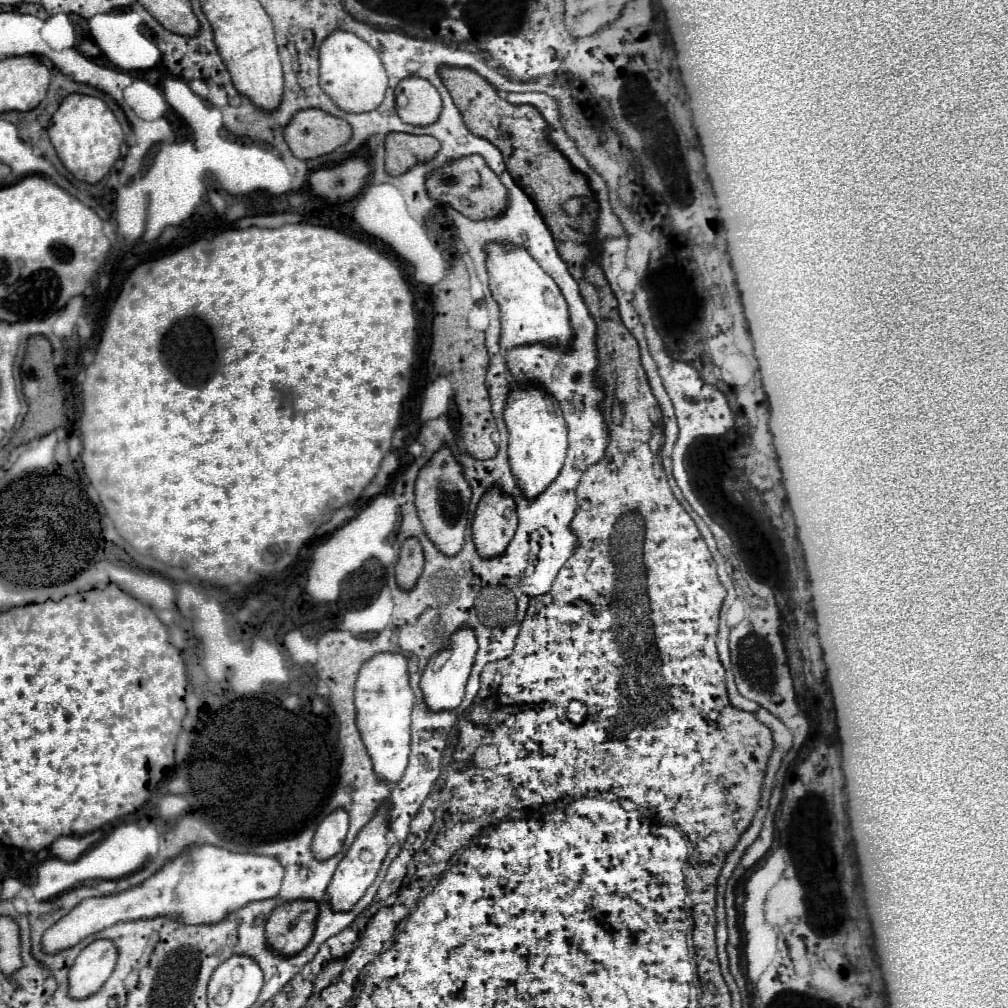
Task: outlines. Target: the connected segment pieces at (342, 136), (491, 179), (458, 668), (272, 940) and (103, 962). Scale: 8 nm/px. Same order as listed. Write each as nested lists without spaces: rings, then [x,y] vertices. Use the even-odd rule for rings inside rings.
[[[304,109],[296,113],[288,129],[284,129],[284,139],[298,159],[316,159],[326,155],[348,143],[350,137],[352,127],[344,119],[320,109]]]
[[[470,155],[470,157],[456,159],[452,163],[448,163],[446,167],[430,173],[430,177],[426,181],[426,187],[428,187],[430,197],[438,199],[444,205],[454,207],[456,211],[460,211],[462,215],[466,215],[468,219],[474,219],[474,221],[494,219],[508,205],[506,187],[500,183],[496,173],[486,165],[486,161],[480,155]]]
[[[462,627],[452,635],[446,649],[442,649],[440,653],[430,657],[426,669],[420,677],[420,689],[422,689],[422,695],[424,695],[424,703],[430,711],[452,711],[462,703],[476,649],[478,649],[478,643],[476,643],[474,631],[470,627]]]
[[[292,901],[276,907],[266,923],[268,949],[292,957],[312,939],[312,921],[316,921],[316,901]]]
[[[94,941],[74,961],[68,973],[68,995],[86,999],[100,991],[116,967],[116,945],[112,941]]]

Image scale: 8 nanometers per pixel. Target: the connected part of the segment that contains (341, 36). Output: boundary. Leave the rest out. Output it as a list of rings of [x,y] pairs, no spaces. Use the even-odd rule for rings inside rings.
[[[348,31],[330,33],[320,45],[320,87],[346,113],[374,111],[386,95],[388,77],[378,53]]]

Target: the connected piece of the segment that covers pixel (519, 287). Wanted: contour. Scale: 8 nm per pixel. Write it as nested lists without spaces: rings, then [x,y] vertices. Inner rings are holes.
[[[486,245],[490,291],[502,311],[500,347],[512,349],[518,345],[548,345],[554,349],[570,349],[574,329],[568,317],[568,303],[556,281],[528,255],[526,249],[514,245]]]

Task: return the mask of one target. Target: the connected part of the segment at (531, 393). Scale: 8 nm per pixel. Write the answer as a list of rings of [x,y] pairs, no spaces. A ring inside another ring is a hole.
[[[516,385],[504,409],[508,427],[508,461],[512,475],[526,499],[536,499],[558,477],[566,459],[566,423],[558,401],[534,385]]]

